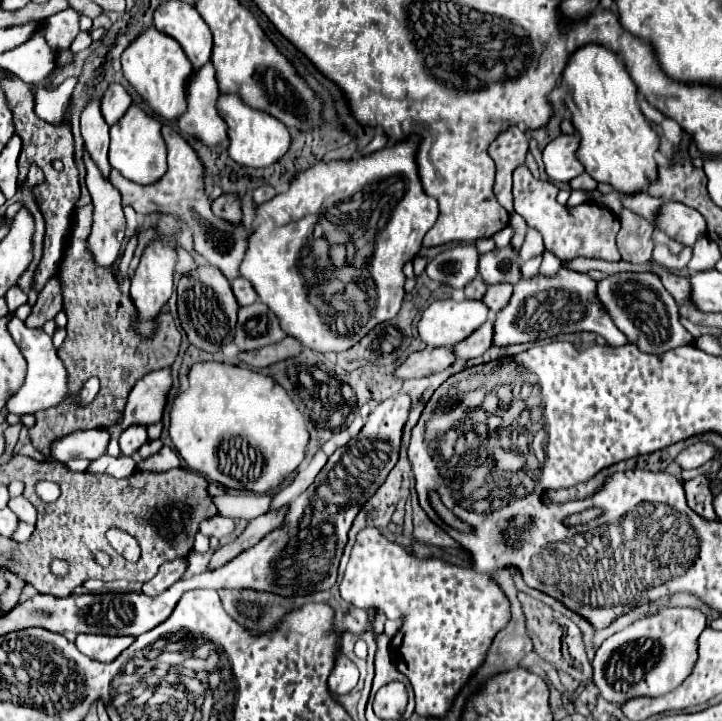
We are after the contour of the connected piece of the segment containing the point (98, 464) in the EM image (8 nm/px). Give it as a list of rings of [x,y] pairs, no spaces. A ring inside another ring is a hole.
[[[104,455],[96,461],[90,461],[86,473],[90,475],[110,475],[110,477],[116,477],[116,479],[124,479],[128,477],[130,473],[134,473],[134,467],[136,467],[136,461],[132,457],[110,457],[110,455]]]

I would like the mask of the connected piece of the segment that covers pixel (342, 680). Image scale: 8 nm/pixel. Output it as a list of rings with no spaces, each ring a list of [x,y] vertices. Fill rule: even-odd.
[[[340,653],[340,659],[336,661],[334,671],[330,673],[330,679],[328,679],[330,693],[346,695],[356,687],[356,683],[358,683],[358,667],[346,655]]]

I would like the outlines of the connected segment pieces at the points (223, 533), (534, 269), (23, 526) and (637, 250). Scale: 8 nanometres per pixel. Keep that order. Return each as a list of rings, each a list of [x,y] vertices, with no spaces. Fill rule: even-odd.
[[[214,515],[212,519],[204,519],[200,523],[200,533],[208,535],[208,537],[228,537],[234,531],[234,521],[230,517],[222,517],[222,515]]]
[[[538,255],[538,257],[534,257],[534,259],[526,261],[526,263],[522,263],[522,275],[524,277],[536,277],[540,273],[540,263],[542,263],[542,255]]]
[[[18,521],[18,527],[16,527],[16,531],[12,533],[12,539],[14,539],[14,541],[24,543],[24,541],[26,541],[26,537],[30,537],[30,535],[32,535],[32,531],[34,531],[34,525],[24,523],[24,521]]]
[[[622,209],[620,223],[622,229],[618,233],[618,249],[622,261],[638,265],[648,263],[652,259],[652,249],[654,249],[650,223],[628,209]]]

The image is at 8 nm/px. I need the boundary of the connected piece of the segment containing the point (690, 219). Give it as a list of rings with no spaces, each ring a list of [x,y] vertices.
[[[664,203],[658,223],[672,239],[690,247],[706,235],[706,219],[684,203]]]

